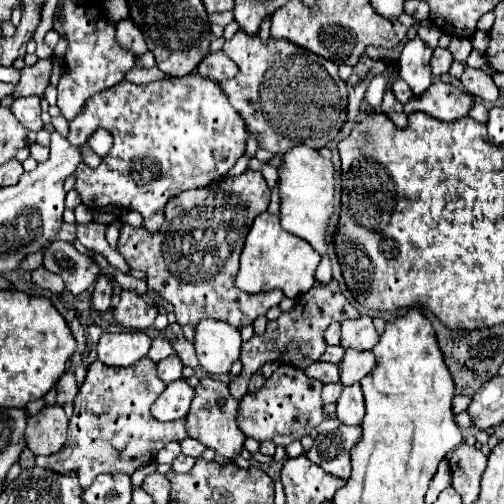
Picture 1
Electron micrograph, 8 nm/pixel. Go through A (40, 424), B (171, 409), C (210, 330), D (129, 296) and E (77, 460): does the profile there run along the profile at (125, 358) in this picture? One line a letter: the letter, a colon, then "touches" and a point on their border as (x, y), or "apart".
A: apart
B: apart
C: apart
D: touches (136, 330)
E: touches (120, 366)

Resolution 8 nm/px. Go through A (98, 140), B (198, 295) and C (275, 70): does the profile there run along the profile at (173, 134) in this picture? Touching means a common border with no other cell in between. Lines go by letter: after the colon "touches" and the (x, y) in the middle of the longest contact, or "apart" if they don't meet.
A: touches (109, 136)
B: touches (168, 202)
C: touches (234, 107)

